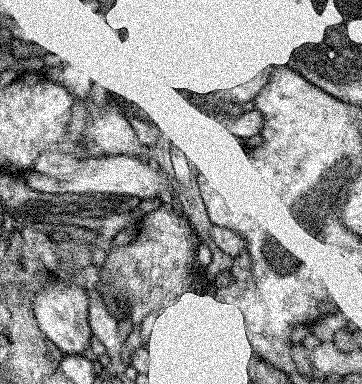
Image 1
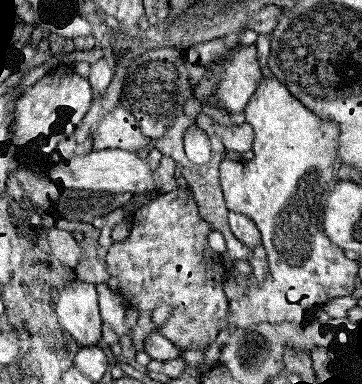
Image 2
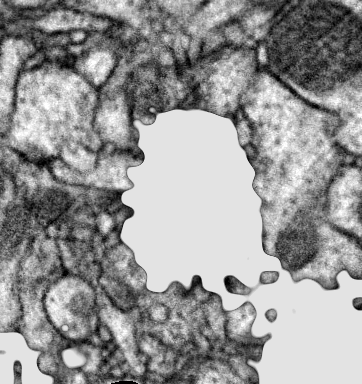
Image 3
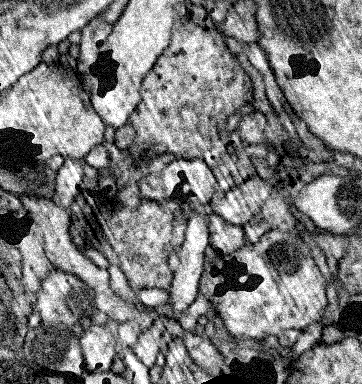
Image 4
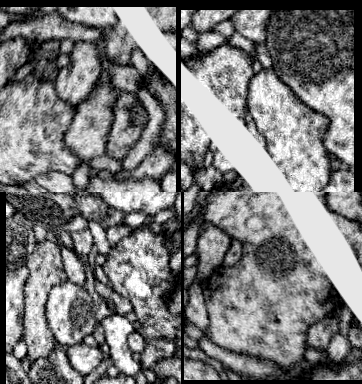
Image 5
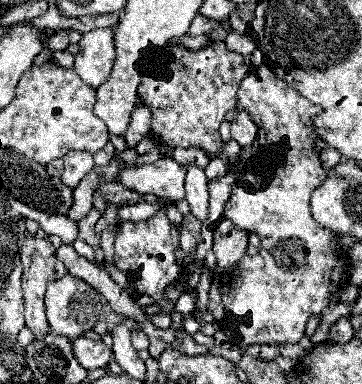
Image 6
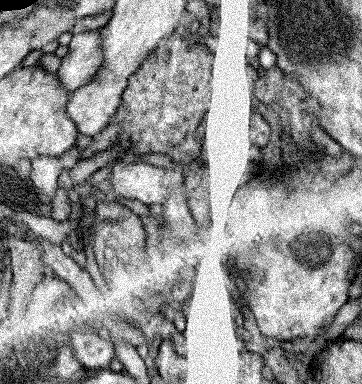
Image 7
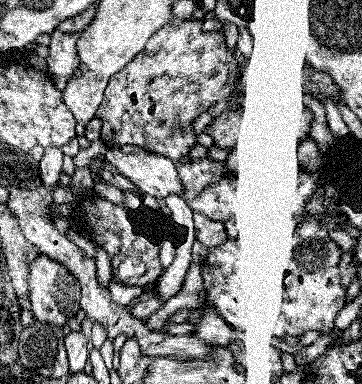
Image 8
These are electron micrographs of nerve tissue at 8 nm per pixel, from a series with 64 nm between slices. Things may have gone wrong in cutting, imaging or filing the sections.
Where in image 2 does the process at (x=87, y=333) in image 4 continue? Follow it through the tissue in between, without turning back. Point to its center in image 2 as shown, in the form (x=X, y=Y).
(x=92, y=363)

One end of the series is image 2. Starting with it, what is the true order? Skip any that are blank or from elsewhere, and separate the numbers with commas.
2, 1, 3, 5, 6, 7, 8, 4

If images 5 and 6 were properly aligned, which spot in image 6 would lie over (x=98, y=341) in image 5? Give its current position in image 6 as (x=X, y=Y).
(x=102, y=339)

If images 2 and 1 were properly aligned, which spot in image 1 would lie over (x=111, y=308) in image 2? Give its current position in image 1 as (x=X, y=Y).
(x=102, y=318)

